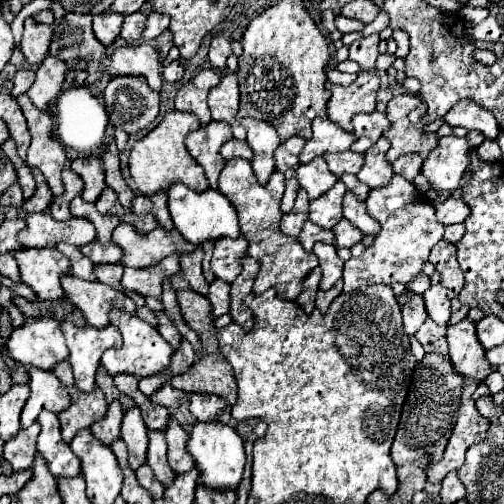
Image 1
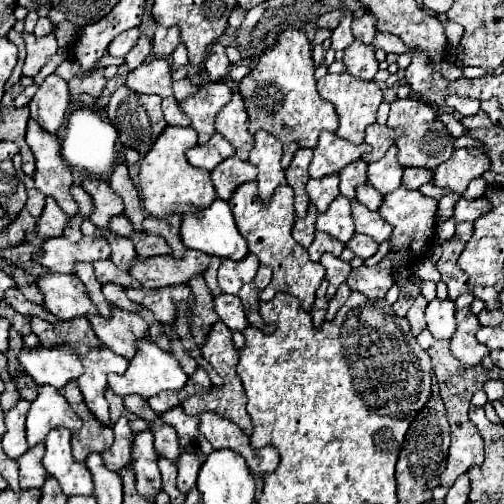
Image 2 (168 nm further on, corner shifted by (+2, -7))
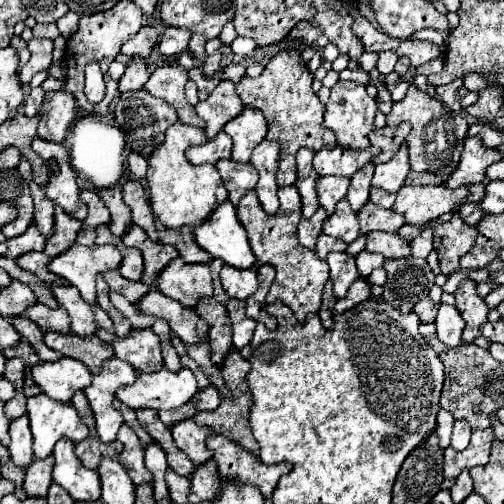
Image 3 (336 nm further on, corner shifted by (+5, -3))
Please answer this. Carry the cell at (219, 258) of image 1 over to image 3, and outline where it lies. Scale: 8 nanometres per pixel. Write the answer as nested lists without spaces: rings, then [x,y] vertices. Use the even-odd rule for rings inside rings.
[[[222,266],[220,280],[222,280],[222,288],[226,290],[226,294],[232,298],[238,298],[238,300],[246,300],[258,288],[256,268],[240,270],[240,268],[232,268],[232,266]]]

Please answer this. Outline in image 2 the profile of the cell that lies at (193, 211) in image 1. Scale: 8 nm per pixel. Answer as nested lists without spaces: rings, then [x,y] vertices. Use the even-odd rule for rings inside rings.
[[[217,198],[209,208],[205,208],[203,212],[195,212],[193,216],[183,216],[181,236],[183,236],[183,244],[185,244],[187,248],[205,252],[205,254],[209,254],[209,256],[243,260],[243,258],[249,254],[247,240],[239,234],[229,204],[223,202],[223,200],[219,200],[219,198]]]

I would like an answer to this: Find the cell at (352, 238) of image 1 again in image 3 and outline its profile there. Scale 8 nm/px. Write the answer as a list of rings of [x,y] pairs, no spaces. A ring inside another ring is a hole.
[[[368,232],[366,252],[380,252],[384,258],[404,258],[410,256],[410,242],[388,232]]]

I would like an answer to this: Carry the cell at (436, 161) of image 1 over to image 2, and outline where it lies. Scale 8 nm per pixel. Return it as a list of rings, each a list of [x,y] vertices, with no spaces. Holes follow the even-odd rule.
[[[457,148],[451,160],[443,162],[435,170],[433,184],[463,194],[467,190],[467,184],[473,178],[479,178],[489,168],[491,168],[491,160],[485,152],[475,148]]]

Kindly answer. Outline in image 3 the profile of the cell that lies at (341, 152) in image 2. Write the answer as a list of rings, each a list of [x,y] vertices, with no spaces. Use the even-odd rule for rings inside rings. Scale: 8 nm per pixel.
[[[322,148],[314,154],[314,170],[320,176],[346,176],[350,178],[358,168],[376,156],[376,148],[366,148],[364,152],[352,152],[352,148]]]

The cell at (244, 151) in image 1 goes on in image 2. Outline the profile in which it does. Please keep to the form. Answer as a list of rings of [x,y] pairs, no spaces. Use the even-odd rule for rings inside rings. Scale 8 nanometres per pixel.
[[[233,156],[229,160],[223,160],[215,168],[211,172],[211,178],[213,178],[213,184],[215,184],[217,196],[221,200],[229,200],[237,186],[251,182],[251,180],[257,180],[257,168],[251,166],[249,162],[243,162],[237,156]]]

